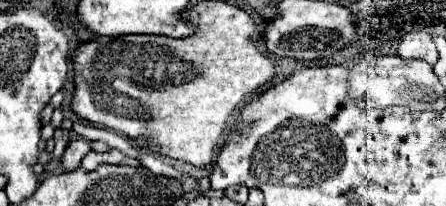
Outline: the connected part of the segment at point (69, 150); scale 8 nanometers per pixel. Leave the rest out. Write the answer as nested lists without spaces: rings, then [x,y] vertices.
[[[74,139],[74,141],[70,141],[70,145],[66,147],[66,151],[62,155],[62,169],[64,171],[78,169],[78,165],[80,165],[82,157],[88,153],[88,149],[90,149],[90,145],[88,145],[86,139],[78,139],[78,141]]]

